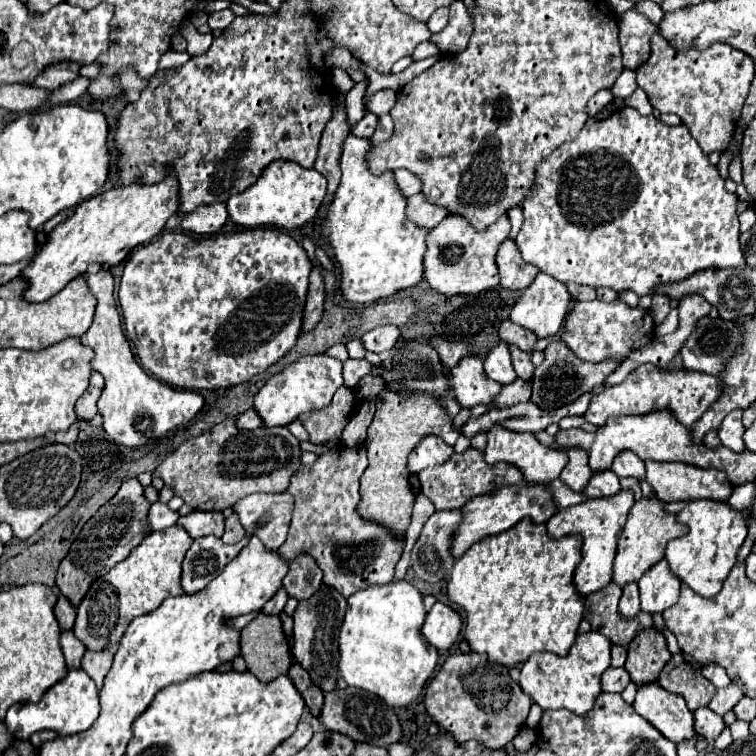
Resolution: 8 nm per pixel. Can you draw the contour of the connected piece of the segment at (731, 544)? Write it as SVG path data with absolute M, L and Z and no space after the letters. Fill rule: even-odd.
M712 499L686 503L686 507L676 515L676 519L688 527L688 533L680 539L674 539L666 547L666 561L670 571L682 583L692 587L694 593L702 597L716 597L730 569L736 565L738 549L742 547L748 533L746 521L728 503Z

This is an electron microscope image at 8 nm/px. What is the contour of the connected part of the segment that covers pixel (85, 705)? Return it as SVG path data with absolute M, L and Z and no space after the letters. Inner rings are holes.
M68 669L68 675L60 679L54 687L50 687L40 703L16 703L8 709L4 721L16 739L28 741L32 733L42 729L56 731L58 735L82 733L94 725L94 721L98 719L98 711L98 689L88 677L88 673L84 673L82 669Z

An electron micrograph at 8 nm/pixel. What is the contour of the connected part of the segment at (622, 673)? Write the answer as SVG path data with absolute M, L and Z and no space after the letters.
M608 667L602 675L602 691L606 693L622 693L630 683L630 675L626 669Z

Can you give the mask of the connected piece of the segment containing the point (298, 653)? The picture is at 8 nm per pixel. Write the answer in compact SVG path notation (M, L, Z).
M322 585L322 589L308 601L300 601L298 609L294 613L292 657L302 669L308 671L312 683L316 683L316 687L320 687L322 693L338 689L336 687L336 681L340 677L340 673L338 673L338 659L340 659L338 631L342 627L344 613L346 613L346 599L338 591L334 591L326 585Z

